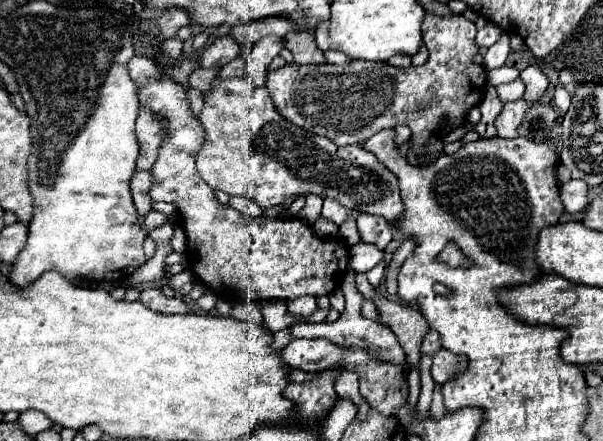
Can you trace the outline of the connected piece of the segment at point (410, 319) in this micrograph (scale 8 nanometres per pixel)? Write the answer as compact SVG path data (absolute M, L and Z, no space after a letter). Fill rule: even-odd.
M357 274L355 282L357 282L357 290L363 294L363 298L371 300L377 306L377 312L379 312L377 322L381 322L393 330L399 344L403 346L403 352L409 358L409 364L417 366L419 358L421 358L421 352L419 352L421 340L429 332L427 320L421 316L419 310L403 306L395 300L389 300L385 296L379 296L377 292L373 292L373 286L369 284L365 274Z

